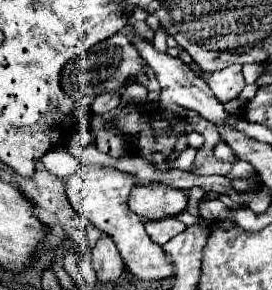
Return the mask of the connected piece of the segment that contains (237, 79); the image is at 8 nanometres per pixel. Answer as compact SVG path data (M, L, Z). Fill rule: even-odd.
M179 52L179 58L185 60L185 64L189 64L189 68L195 68L195 72L209 84L209 88L215 92L217 100L221 100L223 104L237 98L245 86L243 80L243 72L241 72L241 64L233 64L221 72L215 74L207 74L203 70L199 70L199 66L191 60L191 56L187 52Z

